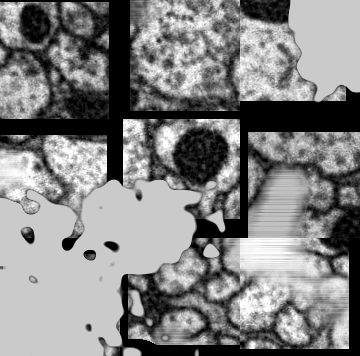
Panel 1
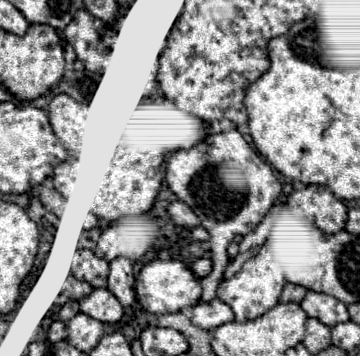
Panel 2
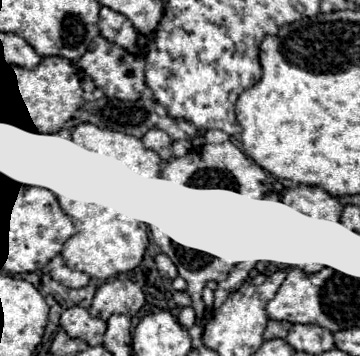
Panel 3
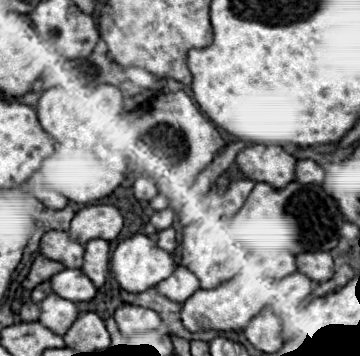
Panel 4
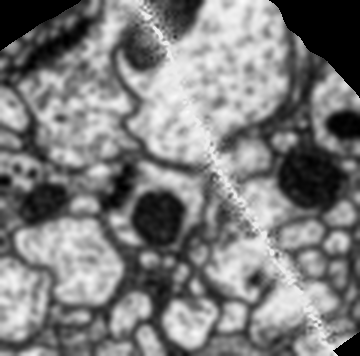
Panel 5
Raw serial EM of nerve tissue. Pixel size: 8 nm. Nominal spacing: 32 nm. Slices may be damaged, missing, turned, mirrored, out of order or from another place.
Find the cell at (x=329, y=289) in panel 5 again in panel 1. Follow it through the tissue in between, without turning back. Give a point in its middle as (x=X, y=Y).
(x=291, y=326)

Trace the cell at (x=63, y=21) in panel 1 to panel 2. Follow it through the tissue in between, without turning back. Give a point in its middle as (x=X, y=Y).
(x=100, y=1)

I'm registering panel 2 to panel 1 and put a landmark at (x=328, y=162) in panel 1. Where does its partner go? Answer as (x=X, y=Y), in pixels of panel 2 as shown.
(x=342, y=185)

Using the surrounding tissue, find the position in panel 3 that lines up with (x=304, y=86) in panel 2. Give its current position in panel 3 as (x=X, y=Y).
(x=295, y=91)

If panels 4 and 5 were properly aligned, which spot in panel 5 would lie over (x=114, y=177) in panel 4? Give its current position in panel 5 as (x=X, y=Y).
(x=117, y=265)

